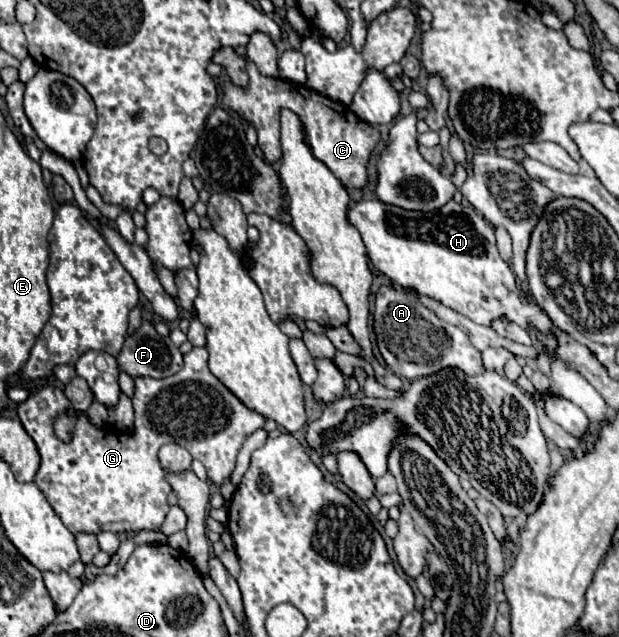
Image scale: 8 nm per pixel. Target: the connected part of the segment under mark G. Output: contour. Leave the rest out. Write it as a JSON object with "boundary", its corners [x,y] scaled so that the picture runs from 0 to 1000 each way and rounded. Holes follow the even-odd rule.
{"boundary":[[[312,546],[296,559],[296,578],[273,590],[273,593],[241,593],[241,590],[221,590],[218,597],[218,619],[212,625],[215,644],[218,644],[218,666],[208,684],[186,684],[189,675],[179,669],[153,669],[141,656],[141,650],[124,647],[99,609],[92,606],[69,606],[53,622],[47,622],[40,631],[27,634],[27,653],[44,675],[44,681],[60,697],[66,732],[57,747],[57,760],[63,769],[76,779],[82,797],[99,813],[105,829],[111,829],[118,838],[141,835],[141,838],[160,838],[160,835],[186,835],[186,838],[218,838],[228,832],[257,832],[267,819],[267,810],[273,804],[270,779],[276,772],[276,760],[270,757],[267,738],[254,719],[254,706],[270,697],[283,694],[309,710],[309,716],[323,722],[334,738],[334,747],[344,760],[357,760],[370,754],[383,710],[393,697],[393,691],[418,675],[428,666],[428,656],[415,647],[399,644],[334,578],[334,549],[331,546]],[[99,650],[124,653],[124,666],[115,678],[115,691],[102,694],[89,681],[89,659]]]}

